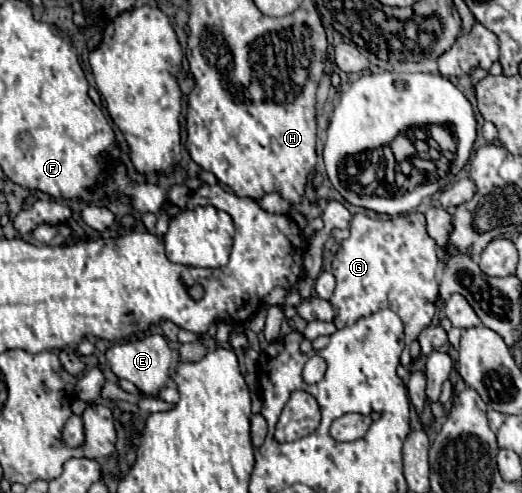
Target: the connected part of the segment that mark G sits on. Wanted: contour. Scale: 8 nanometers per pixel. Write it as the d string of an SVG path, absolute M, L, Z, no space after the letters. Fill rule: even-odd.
M357 213L349 227L349 237L343 239L335 257L333 269L337 287L331 303L337 307L337 329L353 325L359 317L369 317L379 309L395 311L405 327L405 349L401 365L411 367L409 345L431 323L437 303L437 243L425 229L423 213L386 215L385 219L371 219Z

